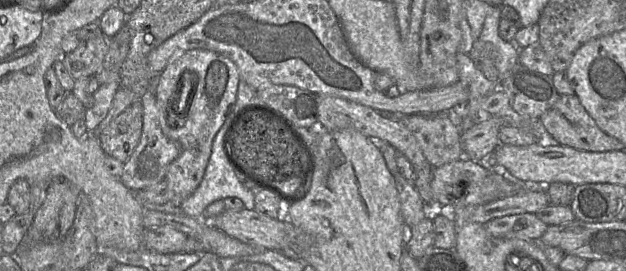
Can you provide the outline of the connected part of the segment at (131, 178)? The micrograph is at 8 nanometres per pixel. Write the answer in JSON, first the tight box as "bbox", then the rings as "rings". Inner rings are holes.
{"bbox":[120,89,180,193],"rings":[[[148,89],[140,96],[140,102],[143,108],[142,135],[134,152],[124,163],[120,178],[126,188],[135,193],[142,192],[160,183],[165,178],[169,165],[180,154],[180,146],[167,138],[162,131],[155,94]]]}

